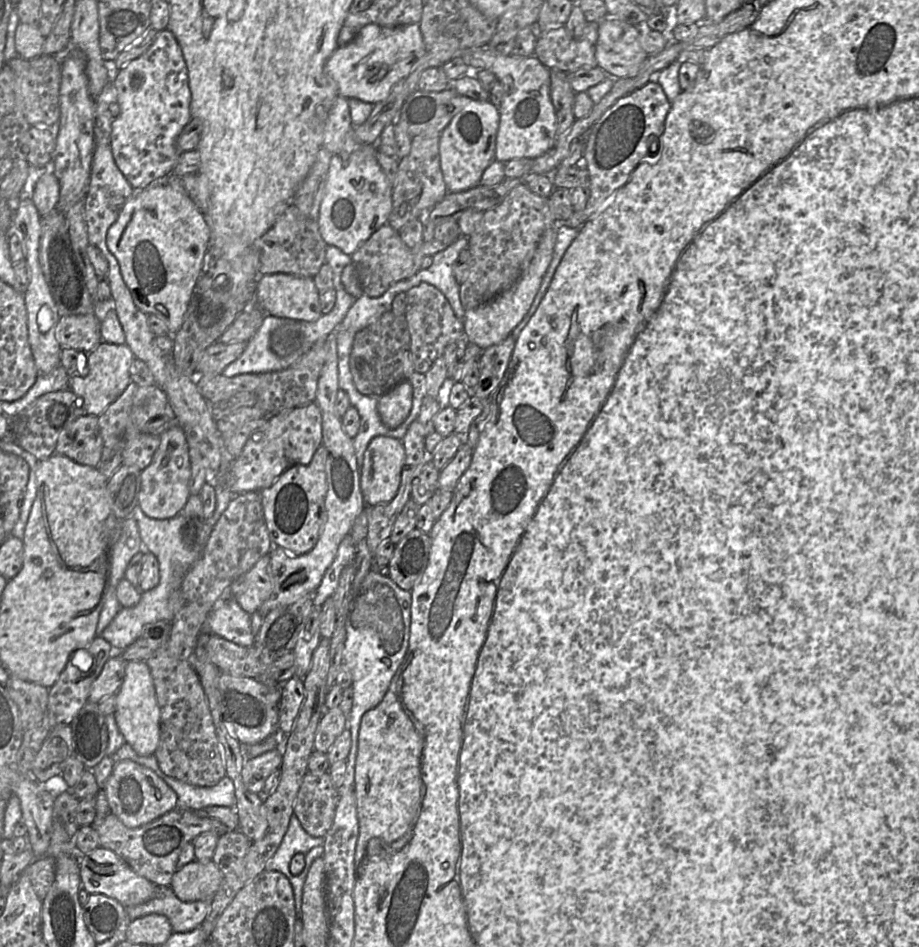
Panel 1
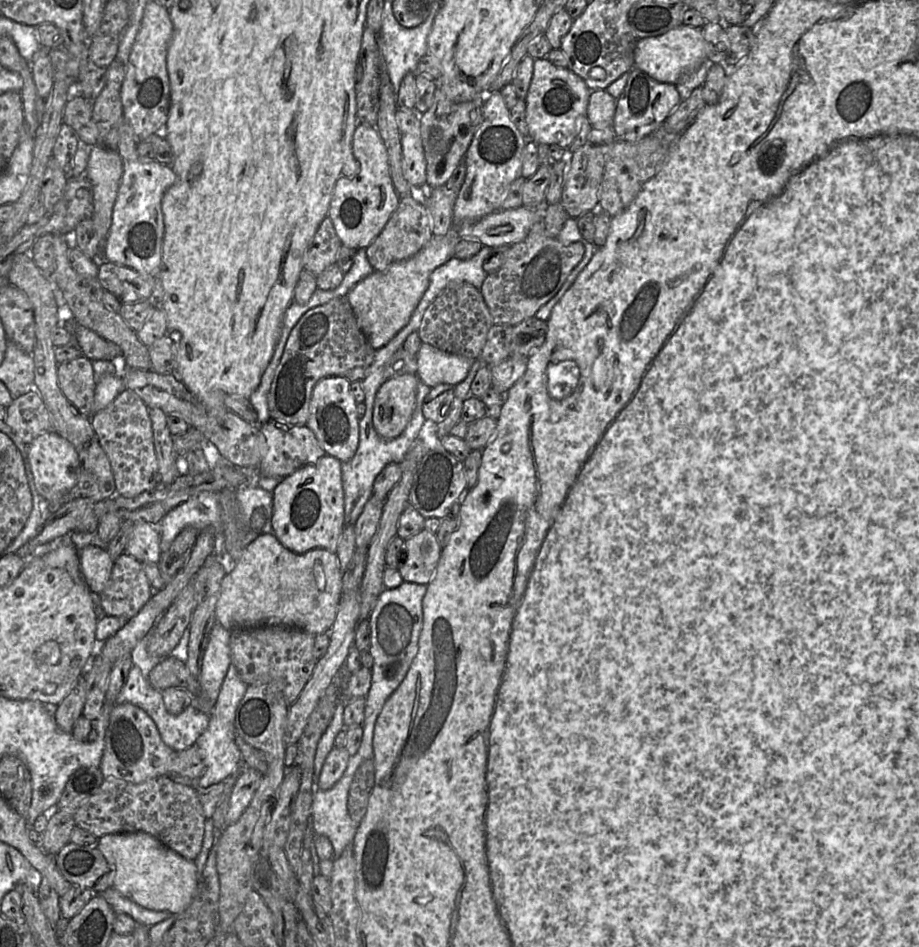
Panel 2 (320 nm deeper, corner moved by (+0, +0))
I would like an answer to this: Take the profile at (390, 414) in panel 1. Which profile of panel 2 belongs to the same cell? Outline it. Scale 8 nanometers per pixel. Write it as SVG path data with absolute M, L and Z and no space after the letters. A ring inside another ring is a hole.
M416 374L387 379L378 389L373 408L373 426L385 439L397 438L405 430L416 405Z

